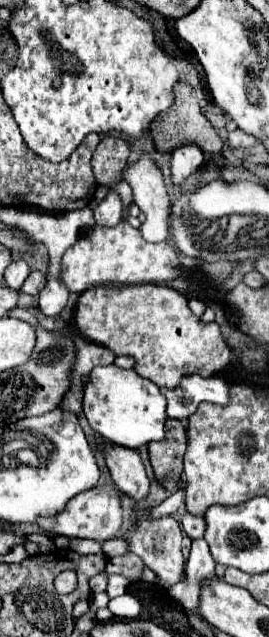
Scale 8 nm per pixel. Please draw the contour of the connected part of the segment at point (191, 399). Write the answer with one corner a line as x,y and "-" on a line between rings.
184,375
178,387
162,387
160,391
162,395
166,395
166,413
174,419
190,417
202,401
210,401
216,405
228,403
228,383
222,377
202,379
200,375

